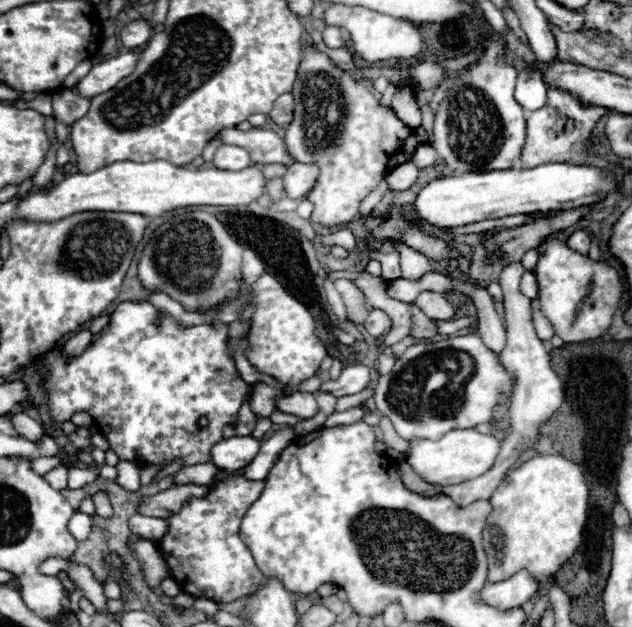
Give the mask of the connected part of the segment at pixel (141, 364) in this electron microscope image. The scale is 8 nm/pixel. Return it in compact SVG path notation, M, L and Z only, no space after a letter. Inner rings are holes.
M118 303L118 307L112 311L110 315L110 321L108 325L102 329L102 333L94 335L92 343L86 347L86 351L76 357L76 359L64 359L62 353L58 349L54 351L48 351L46 355L42 355L44 359L44 365L40 367L42 375L48 379L48 389L46 389L46 403L50 407L50 417L52 421L56 423L64 423L68 421L76 411L88 411L94 419L96 419L96 425L102 433L106 433L106 439L110 441L110 447L118 453L120 459L138 459L138 461L144 461L146 465L168 465L172 463L174 459L184 459L184 465L196 465L196 463L206 463L210 459L210 447L214 443L218 443L222 439L222 429L224 425L232 425L238 417L238 409L240 409L240 403L242 399L246 399L250 395L250 387L236 375L236 367L234 367L234 361L232 357L228 355L228 343L226 343L226 337L228 337L228 325L218 325L218 327L212 327L212 325L200 325L200 327L190 327L190 329L182 329L178 327L176 321L172 321L168 315L160 313L156 307L152 307L150 303ZM200 413L204 413L208 419L210 419L210 425L206 429L200 429L198 427L198 417Z

